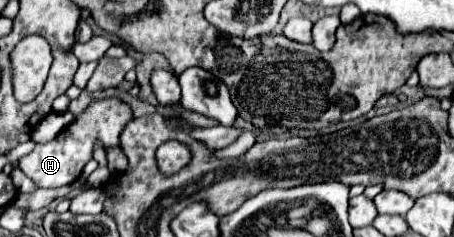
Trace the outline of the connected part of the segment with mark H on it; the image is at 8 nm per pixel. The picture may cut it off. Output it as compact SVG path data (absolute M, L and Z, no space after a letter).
M117 98L95 100L81 116L77 116L71 126L65 128L63 134L47 144L35 146L33 152L19 158L17 168L21 168L35 182L37 188L59 188L73 184L81 176L83 166L91 160L95 140L101 140L105 146L119 146L119 134L131 118L131 108Z

